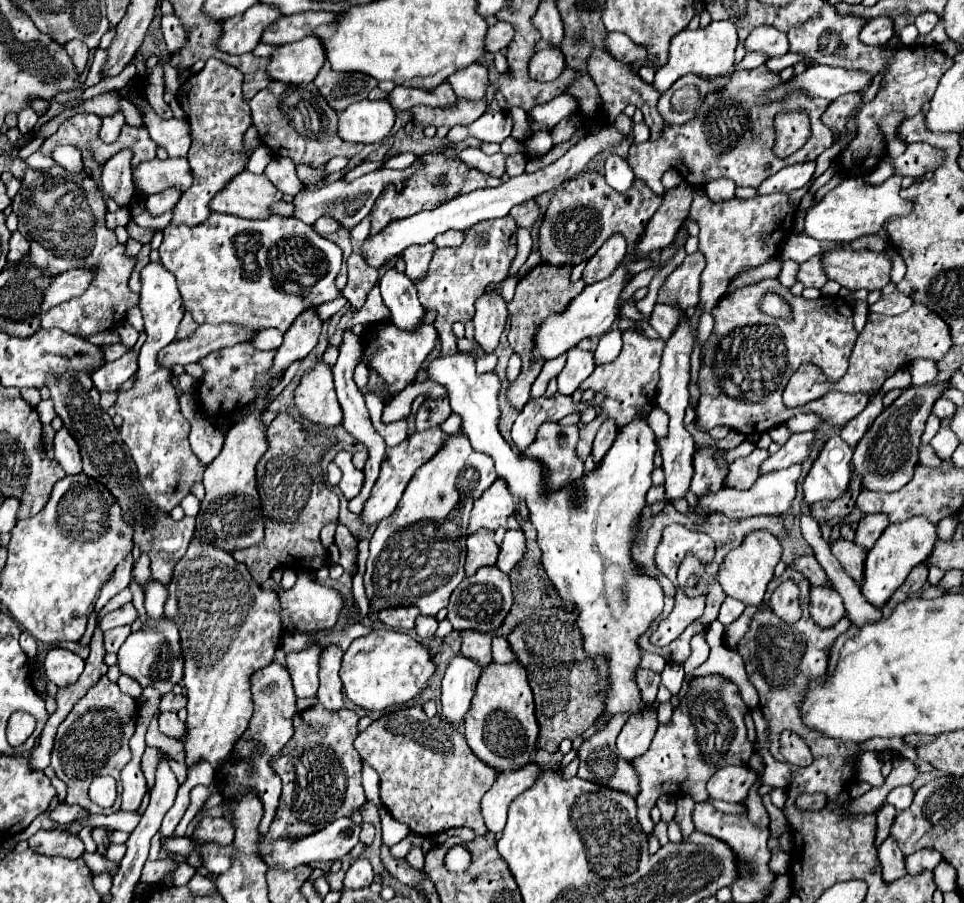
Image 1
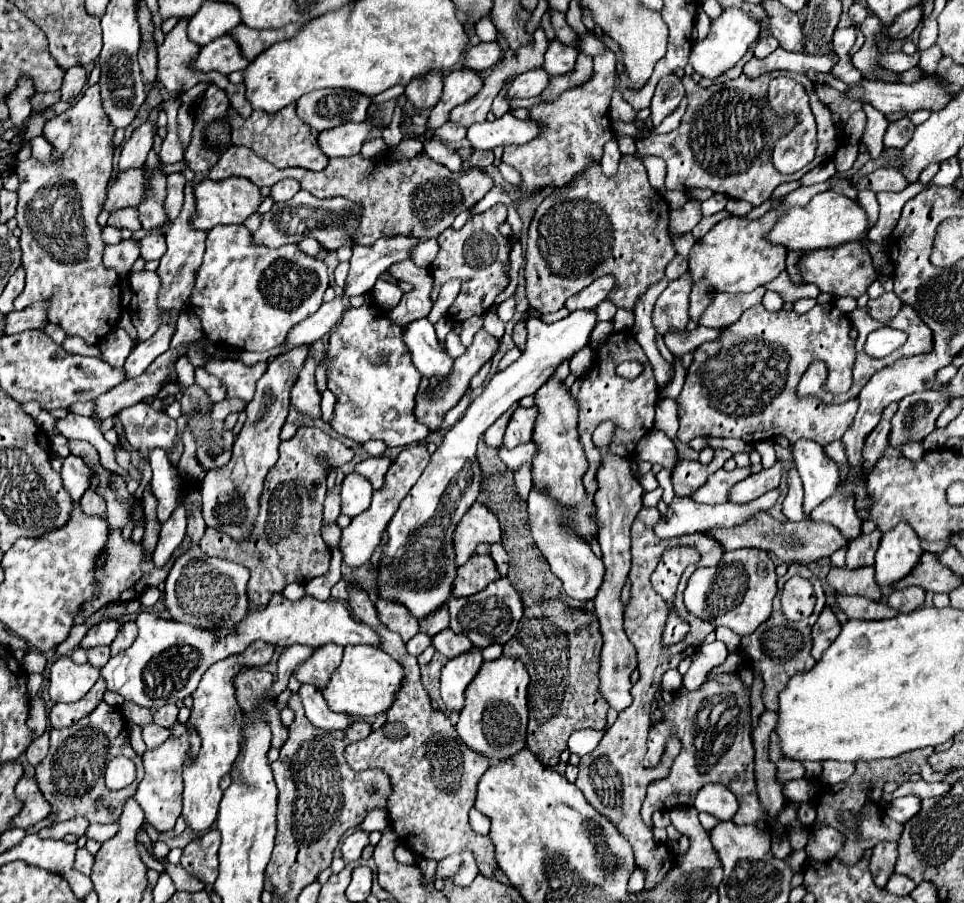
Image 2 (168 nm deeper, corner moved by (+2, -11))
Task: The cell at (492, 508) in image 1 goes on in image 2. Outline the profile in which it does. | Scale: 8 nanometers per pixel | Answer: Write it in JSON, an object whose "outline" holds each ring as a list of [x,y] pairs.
{"outline":[[[471,505],[455,529],[455,565],[467,563],[479,543],[501,543],[497,517],[485,505]]]}

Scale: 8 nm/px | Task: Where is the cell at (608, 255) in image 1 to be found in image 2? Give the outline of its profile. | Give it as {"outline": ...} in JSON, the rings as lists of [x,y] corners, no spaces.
{"outline":[[[599,277],[597,281],[593,281],[587,289],[583,289],[581,293],[573,295],[567,299],[565,307],[569,311],[579,311],[579,309],[595,309],[605,297],[607,293],[613,289],[615,279],[613,277]]]}

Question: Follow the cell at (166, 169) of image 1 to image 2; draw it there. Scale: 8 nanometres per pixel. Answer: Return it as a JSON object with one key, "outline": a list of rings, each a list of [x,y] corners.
{"outline":[[[143,169],[119,171],[111,187],[107,187],[107,197],[103,201],[103,211],[117,211],[125,207],[135,207],[143,201],[143,187],[147,185],[147,175]]]}

